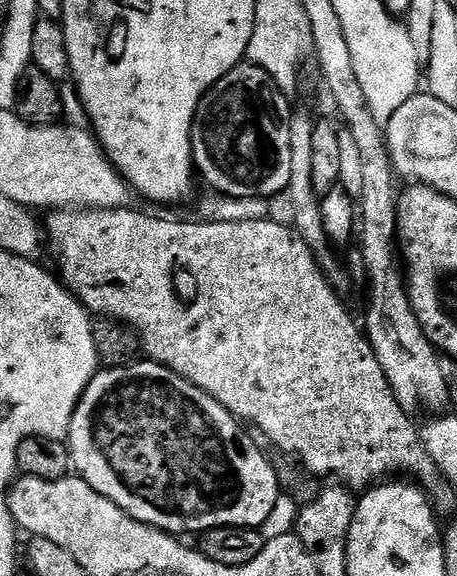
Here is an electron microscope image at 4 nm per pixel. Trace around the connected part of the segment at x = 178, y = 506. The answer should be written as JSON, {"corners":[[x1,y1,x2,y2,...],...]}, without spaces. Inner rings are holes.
{"corners":[[134,361,123,367,106,366,104,369,98,370,87,385,80,401,77,402,77,408,71,417,69,426,67,446,72,470,80,479,87,481,87,485,91,485,91,489,95,489,95,493,107,497,107,501,115,501,115,505,119,505,119,509,123,509,131,517,135,517,135,521,143,521,147,525,158,527,161,531,200,533,210,531,213,527,260,529,267,521,267,517,271,517,271,509,275,509,275,501,278,495,282,494,281,484,277,481,278,468,269,464,268,457,253,444,252,437,245,435,246,428,223,405,219,405,219,401,215,401,215,397,203,393,203,389,191,385,191,381,179,377,179,373,167,369,161,363,141,362]]}

